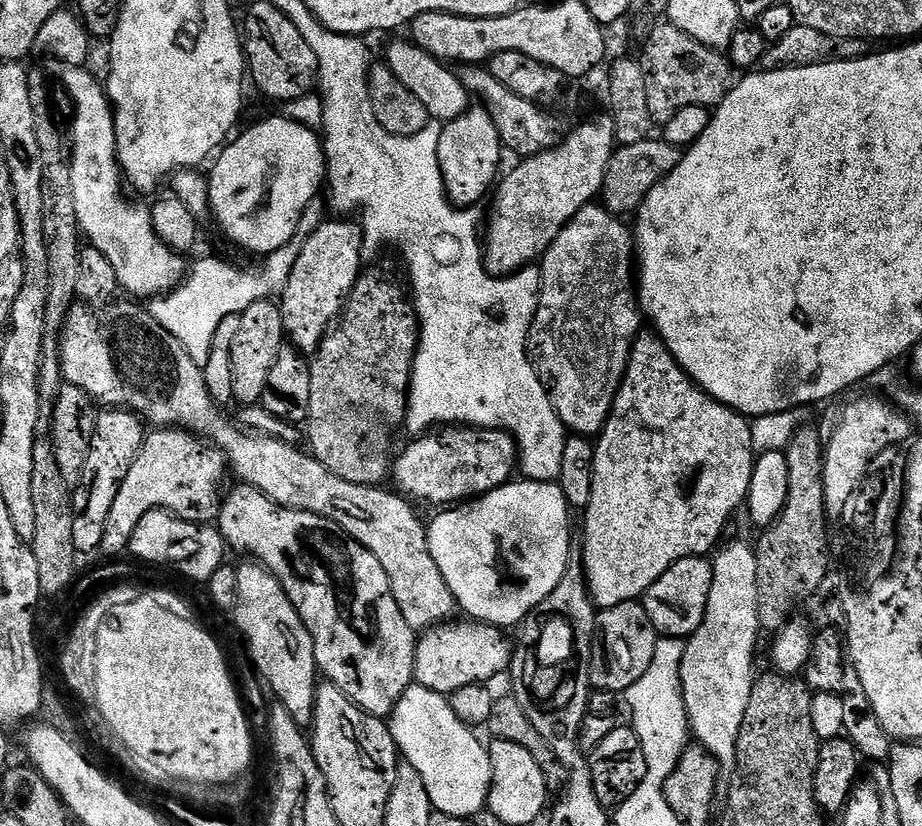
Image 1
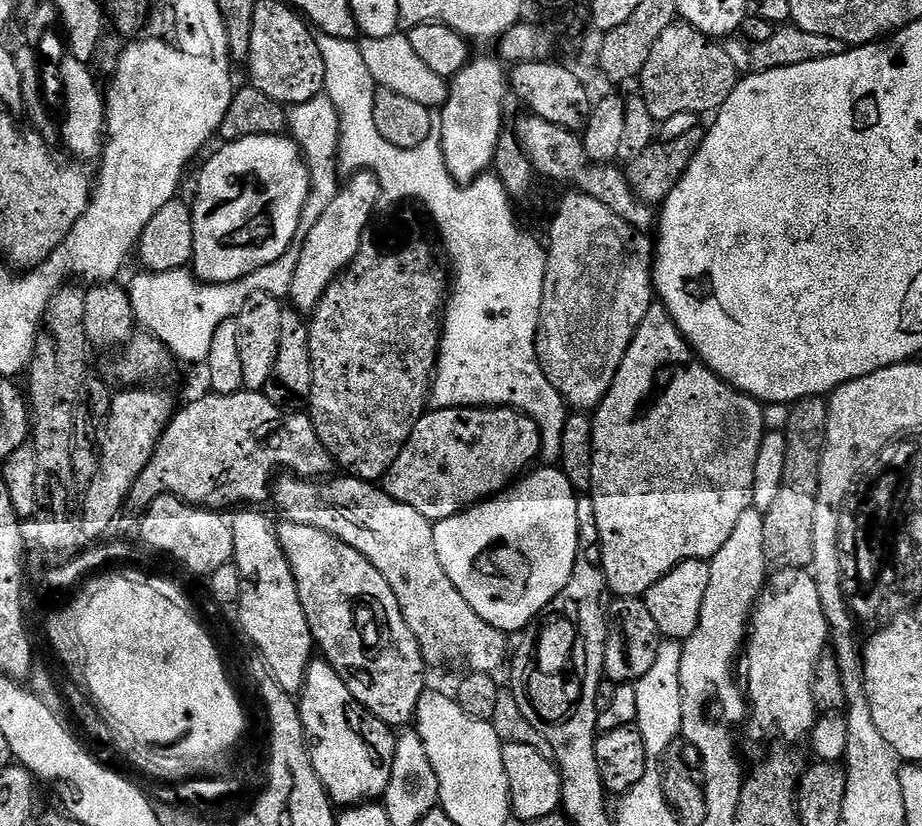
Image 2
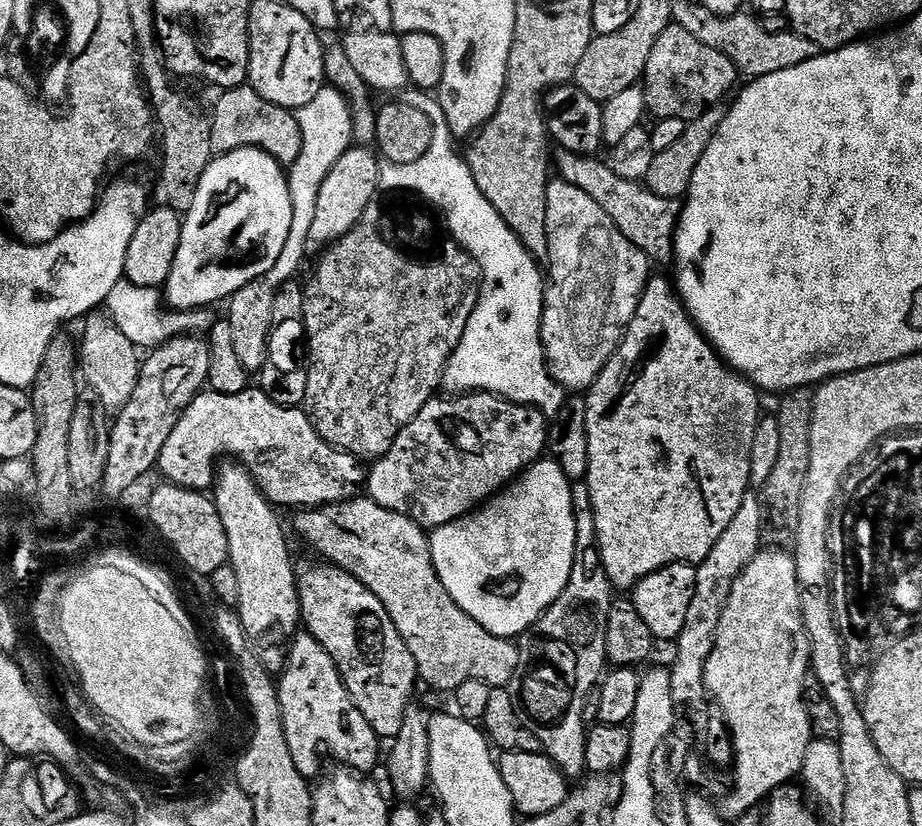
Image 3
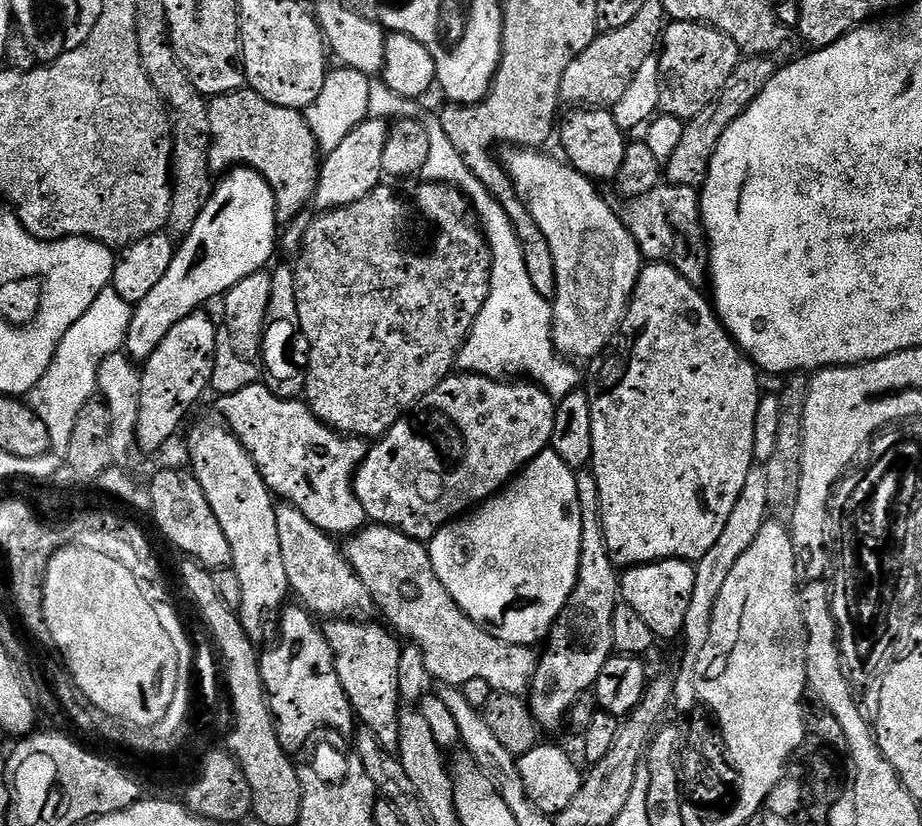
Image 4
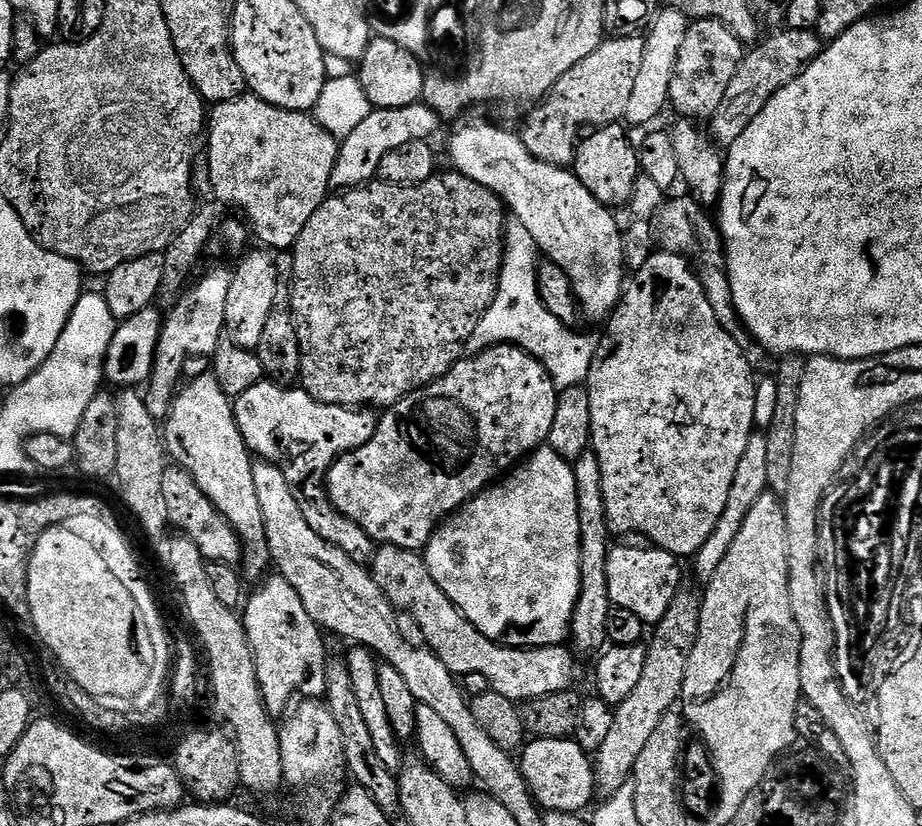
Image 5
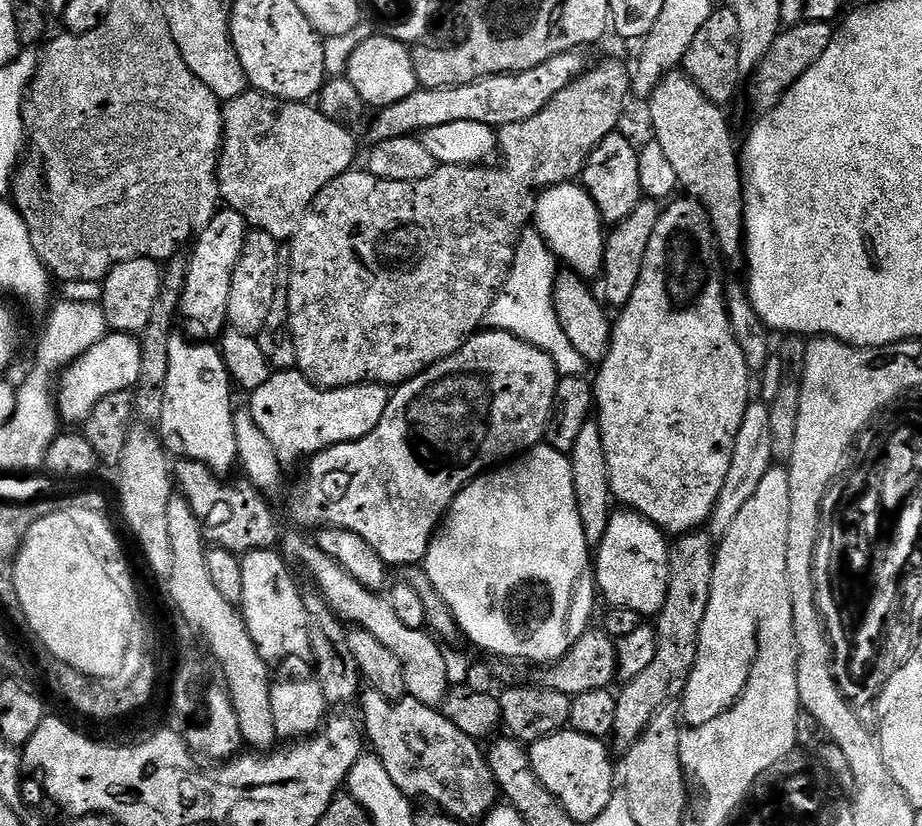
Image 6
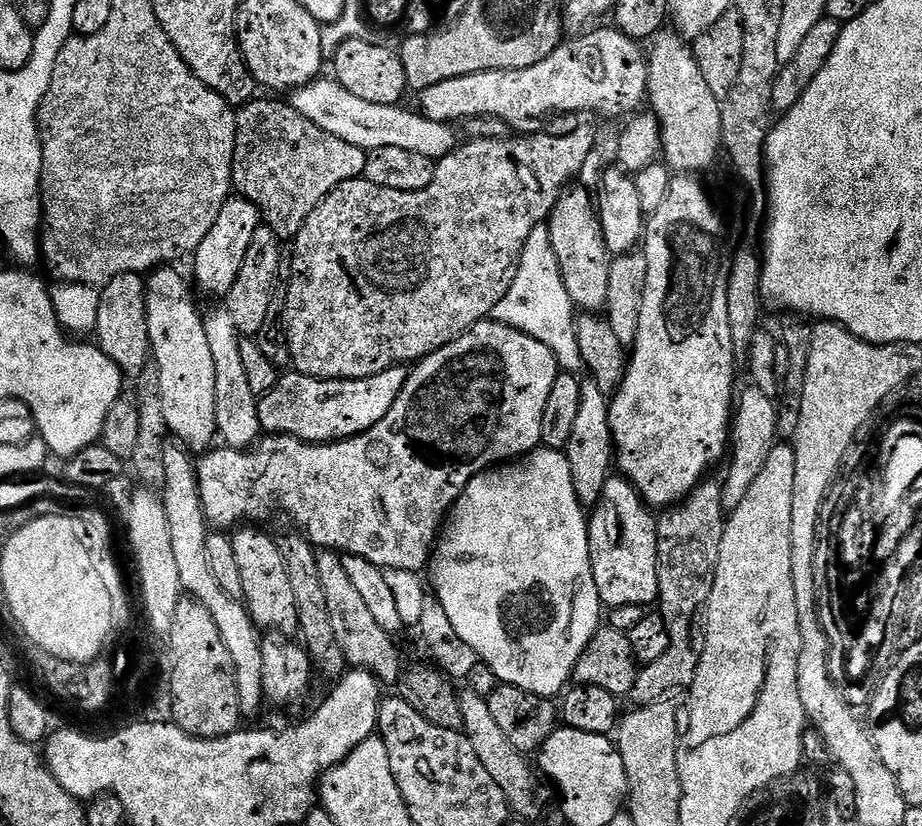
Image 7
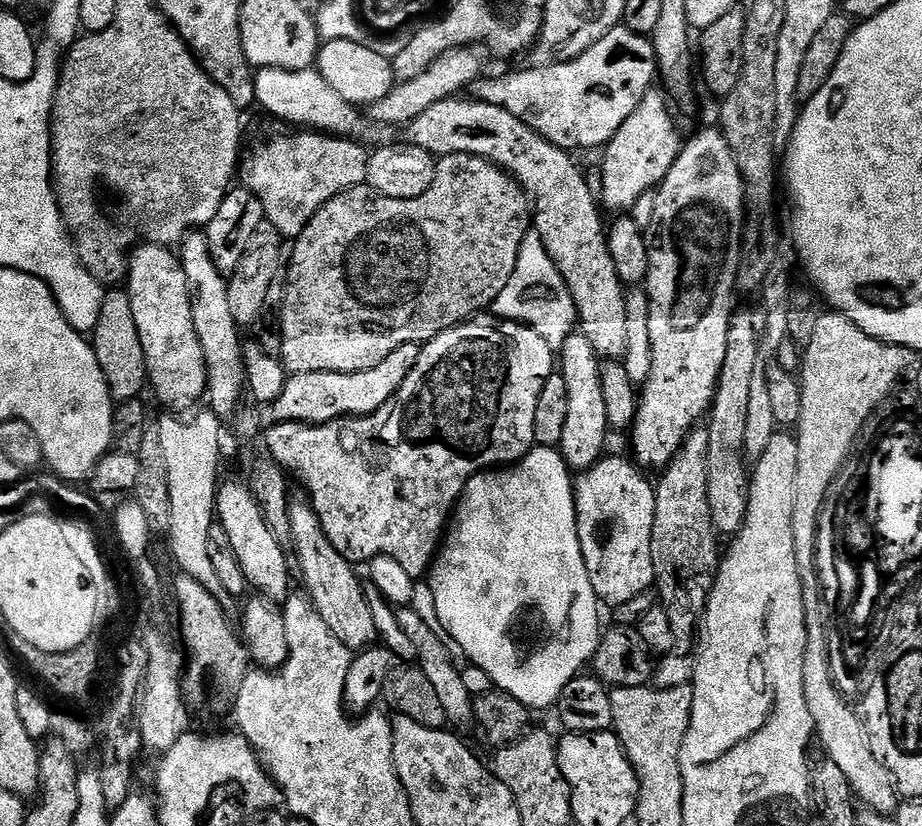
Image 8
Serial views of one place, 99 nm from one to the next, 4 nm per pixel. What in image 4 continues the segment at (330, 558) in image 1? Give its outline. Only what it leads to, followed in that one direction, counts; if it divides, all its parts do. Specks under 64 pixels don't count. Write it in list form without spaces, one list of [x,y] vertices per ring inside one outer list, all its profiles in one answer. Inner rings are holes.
[[[332,618],[323,625],[324,637],[332,651],[342,690],[346,690],[348,701],[352,703],[355,719],[369,728],[388,752],[396,754],[400,750],[398,716],[402,701],[398,686],[398,662],[402,644],[383,623],[368,623],[372,622],[364,618]]]

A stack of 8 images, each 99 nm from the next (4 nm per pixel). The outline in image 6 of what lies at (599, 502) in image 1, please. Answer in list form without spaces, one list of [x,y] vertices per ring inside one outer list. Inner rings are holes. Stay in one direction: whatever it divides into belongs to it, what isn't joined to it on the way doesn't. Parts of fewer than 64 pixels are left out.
[[[691,198],[680,199],[673,199],[667,205],[669,208],[665,207],[661,211],[658,226],[654,226],[654,234],[650,234],[650,246],[646,246],[646,258],[642,262],[638,286],[634,286],[630,302],[626,302],[624,309],[617,315],[620,317],[615,317],[612,325],[612,345],[604,361],[598,365],[597,372],[600,373],[594,376],[594,408],[598,416],[600,412],[598,423],[602,430],[602,446],[606,446],[606,462],[610,466],[610,486],[615,503],[646,517],[651,524],[658,526],[661,532],[672,538],[703,529],[711,520],[718,494],[722,494],[722,486],[726,483],[726,474],[730,470],[730,458],[734,458],[734,438],[738,438],[738,430],[742,427],[742,414],[746,414],[750,403],[750,373],[746,358],[742,358],[742,349],[734,338],[734,330],[730,330],[726,284],[725,281],[720,281],[722,257],[716,246],[712,223],[698,201]]]

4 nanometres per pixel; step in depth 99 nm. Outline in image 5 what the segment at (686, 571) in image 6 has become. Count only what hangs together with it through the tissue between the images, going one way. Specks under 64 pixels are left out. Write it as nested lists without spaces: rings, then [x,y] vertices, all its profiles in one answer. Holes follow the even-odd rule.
[[[688,586],[681,587],[680,593],[670,604],[670,610],[651,629],[650,639],[646,644],[648,649],[646,670],[642,673],[642,679],[639,680],[638,687],[630,693],[630,698],[626,698],[626,702],[615,705],[616,713],[614,714],[614,723],[610,729],[610,735],[602,742],[600,749],[594,753],[596,790],[601,797],[604,795],[604,798],[612,798],[615,797],[612,796],[615,792],[620,792],[623,788],[625,791],[626,785],[632,779],[634,762],[638,762],[642,750],[649,744],[650,737],[654,735],[654,730],[658,730],[658,722],[662,722],[664,715],[677,707],[676,703],[681,703],[682,686],[686,682],[686,666],[690,666],[690,654],[694,650],[694,642],[698,638],[701,603],[702,596],[699,591],[695,592]]]

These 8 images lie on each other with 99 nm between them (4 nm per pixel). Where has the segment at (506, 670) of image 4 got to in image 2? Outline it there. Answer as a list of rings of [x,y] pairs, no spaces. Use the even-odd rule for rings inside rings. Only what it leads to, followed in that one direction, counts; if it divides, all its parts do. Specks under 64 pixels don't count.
[[[284,474],[273,483],[270,493],[271,507],[280,511],[280,520],[297,524],[298,526],[312,526],[341,540],[362,554],[372,563],[374,570],[386,578],[390,590],[398,598],[398,606],[402,610],[402,618],[410,630],[410,634],[420,643],[420,653],[424,655],[425,665],[432,668],[468,668],[469,673],[487,672],[496,674],[508,656],[508,644],[505,633],[499,632],[490,626],[458,594],[454,582],[446,578],[446,570],[438,562],[434,538],[432,537],[433,521],[427,520],[414,506],[406,506],[402,502],[389,496],[383,487],[366,480],[357,480],[356,477],[345,475],[344,480],[324,478],[317,482],[312,478],[301,478],[291,474]]]

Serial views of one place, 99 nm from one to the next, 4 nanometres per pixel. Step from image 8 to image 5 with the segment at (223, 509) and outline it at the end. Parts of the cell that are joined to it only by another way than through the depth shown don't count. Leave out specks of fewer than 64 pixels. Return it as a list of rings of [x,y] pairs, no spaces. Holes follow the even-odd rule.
[[[278,574],[269,575],[257,588],[260,589],[253,596],[251,593],[247,597],[242,619],[254,654],[264,705],[272,717],[280,718],[293,707],[297,697],[320,698],[327,693],[326,636],[314,618],[306,614],[306,606],[302,606],[298,590],[294,590],[286,578]]]

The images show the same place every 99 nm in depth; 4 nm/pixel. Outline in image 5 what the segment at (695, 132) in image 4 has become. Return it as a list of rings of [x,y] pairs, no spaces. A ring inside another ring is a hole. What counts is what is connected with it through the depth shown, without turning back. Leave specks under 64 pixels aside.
[[[788,28],[777,36],[761,39],[755,46],[749,47],[744,53],[744,60],[738,66],[738,74],[730,81],[726,94],[722,97],[722,103],[718,110],[714,110],[710,121],[710,136],[717,145],[727,146],[738,142],[746,126],[762,114],[766,102],[782,90],[794,77],[800,75],[822,51],[822,40],[813,30],[794,30]]]

